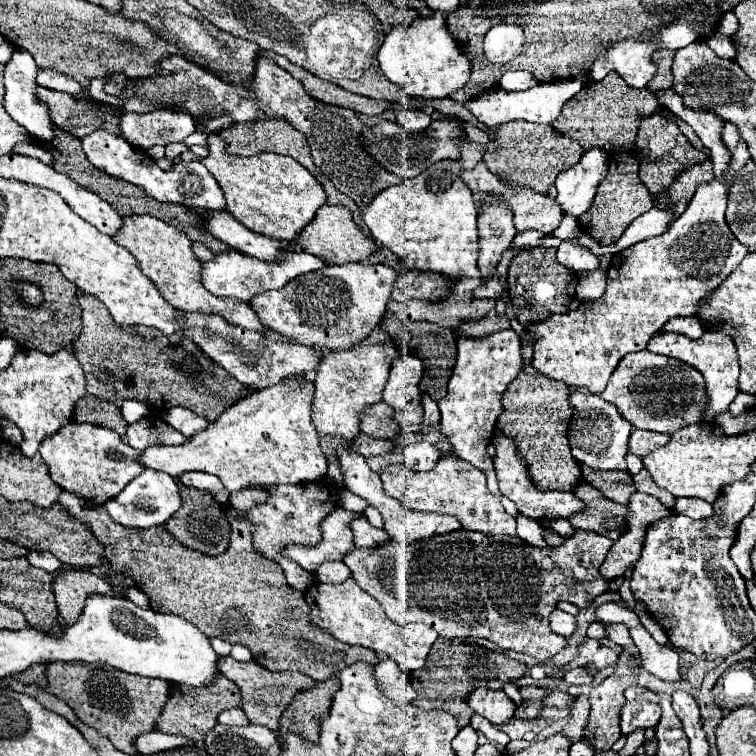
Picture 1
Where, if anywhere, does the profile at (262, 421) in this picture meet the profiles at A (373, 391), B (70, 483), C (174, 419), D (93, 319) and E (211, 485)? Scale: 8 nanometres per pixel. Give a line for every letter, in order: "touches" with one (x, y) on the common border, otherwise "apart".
A: touches (310, 408)
B: touches (142, 461)
C: touches (199, 430)
D: touches (225, 409)
E: touches (204, 472)

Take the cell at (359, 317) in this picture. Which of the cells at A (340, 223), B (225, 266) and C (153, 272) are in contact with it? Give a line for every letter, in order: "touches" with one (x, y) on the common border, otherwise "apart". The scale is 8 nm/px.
A: touches (343, 263)
B: touches (285, 285)
C: touches (268, 325)

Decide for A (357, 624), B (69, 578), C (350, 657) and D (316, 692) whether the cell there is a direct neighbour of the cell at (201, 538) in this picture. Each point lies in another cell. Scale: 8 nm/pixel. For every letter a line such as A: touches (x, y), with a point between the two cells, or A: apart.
A: apart
B: apart
C: touches (198, 549)
D: apart

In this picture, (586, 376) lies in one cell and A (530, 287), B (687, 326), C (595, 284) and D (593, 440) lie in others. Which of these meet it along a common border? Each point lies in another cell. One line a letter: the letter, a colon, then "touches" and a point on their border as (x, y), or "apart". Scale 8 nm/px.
A: touches (547, 318)
B: touches (671, 318)
C: touches (603, 292)
D: touches (586, 390)

